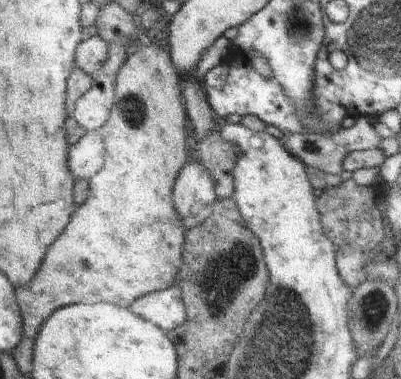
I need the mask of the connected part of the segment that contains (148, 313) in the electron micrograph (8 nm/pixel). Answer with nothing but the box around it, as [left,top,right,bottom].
[129,282,187,334]

